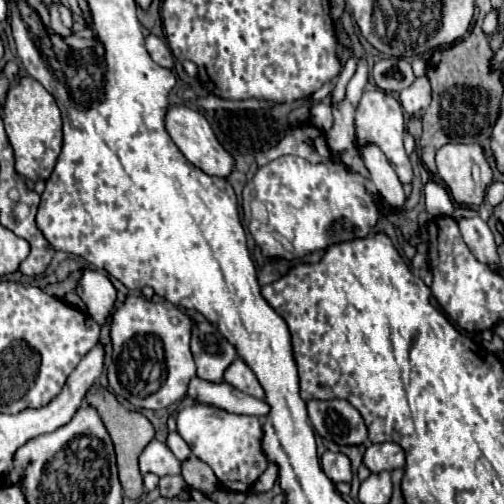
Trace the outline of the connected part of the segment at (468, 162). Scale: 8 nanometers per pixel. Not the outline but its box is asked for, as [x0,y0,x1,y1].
[436,143,492,205]

